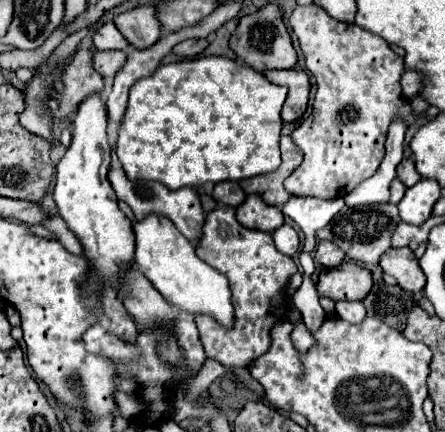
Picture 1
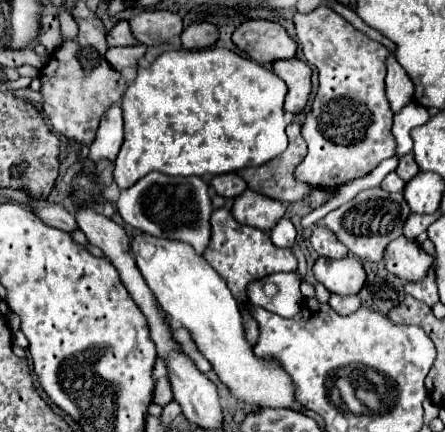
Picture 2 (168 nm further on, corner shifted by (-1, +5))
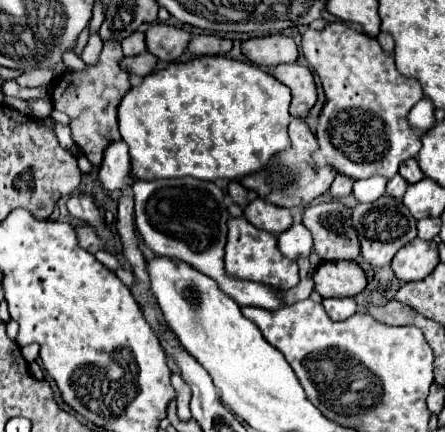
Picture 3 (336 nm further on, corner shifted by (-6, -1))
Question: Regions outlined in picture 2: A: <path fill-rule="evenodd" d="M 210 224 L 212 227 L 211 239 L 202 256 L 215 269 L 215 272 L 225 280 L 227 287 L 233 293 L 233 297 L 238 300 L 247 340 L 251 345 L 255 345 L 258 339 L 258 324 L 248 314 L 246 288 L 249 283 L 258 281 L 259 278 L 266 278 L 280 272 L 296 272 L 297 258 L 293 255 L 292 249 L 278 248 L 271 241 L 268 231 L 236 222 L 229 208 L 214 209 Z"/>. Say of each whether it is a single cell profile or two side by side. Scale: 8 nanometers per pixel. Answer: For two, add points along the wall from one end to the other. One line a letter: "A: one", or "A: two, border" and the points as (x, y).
A: one

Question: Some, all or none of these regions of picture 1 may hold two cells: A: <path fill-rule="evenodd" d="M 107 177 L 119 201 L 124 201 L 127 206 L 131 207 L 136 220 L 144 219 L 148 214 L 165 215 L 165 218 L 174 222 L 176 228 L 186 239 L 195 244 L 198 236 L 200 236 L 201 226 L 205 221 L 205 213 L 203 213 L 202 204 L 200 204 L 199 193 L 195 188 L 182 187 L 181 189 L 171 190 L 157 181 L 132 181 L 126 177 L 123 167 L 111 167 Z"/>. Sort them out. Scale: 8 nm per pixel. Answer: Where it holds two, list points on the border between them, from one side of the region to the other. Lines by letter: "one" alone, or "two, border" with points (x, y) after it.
A: one

